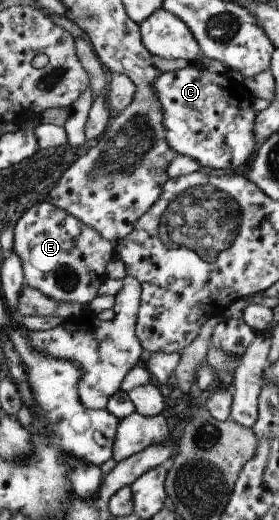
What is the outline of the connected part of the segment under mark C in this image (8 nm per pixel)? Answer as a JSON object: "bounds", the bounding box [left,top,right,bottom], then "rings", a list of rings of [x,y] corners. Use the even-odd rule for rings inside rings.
{"bounds":[153,64,258,170],"rings":[[[195,64],[182,70],[163,72],[153,90],[163,106],[163,124],[167,143],[178,155],[195,158],[201,169],[237,170],[255,152],[258,112],[253,108],[254,97],[244,85],[235,84],[227,74],[215,74]]]}

